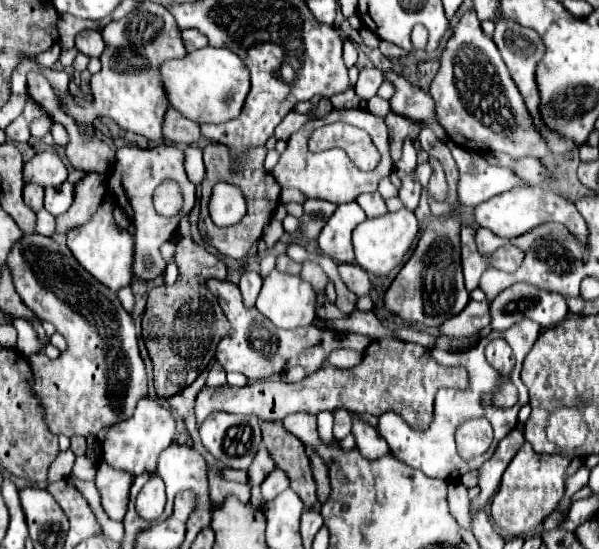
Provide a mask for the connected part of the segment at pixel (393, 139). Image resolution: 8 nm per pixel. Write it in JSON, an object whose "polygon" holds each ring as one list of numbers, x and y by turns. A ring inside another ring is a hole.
{"polygon":[[390,113,384,121,386,121,386,127,388,127,390,157,392,157,394,163,398,163,400,157,402,157,402,143,404,143,404,139,410,137,410,139,416,141,423,127,420,123,406,121,406,117,398,117,394,113]]}

